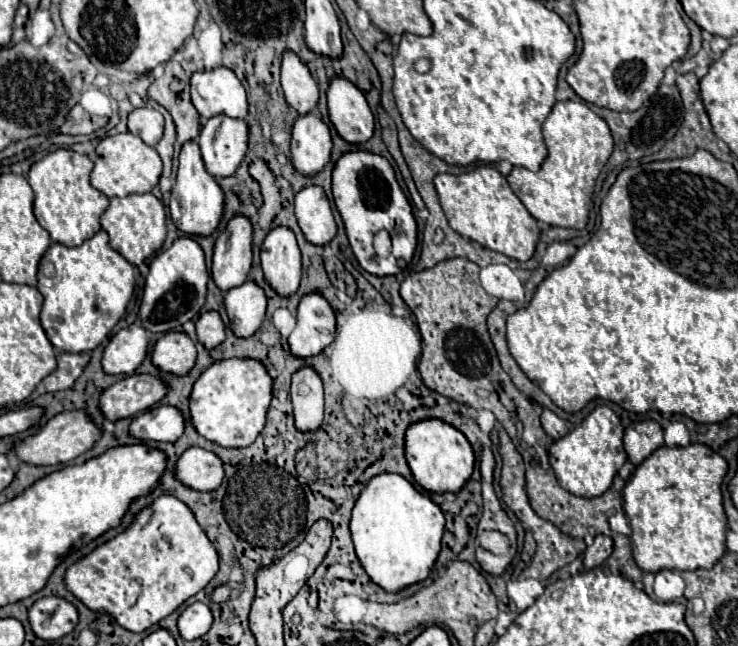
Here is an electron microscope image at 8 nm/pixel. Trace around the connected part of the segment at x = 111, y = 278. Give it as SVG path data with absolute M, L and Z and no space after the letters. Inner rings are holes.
M100 230L78 248L52 244L40 260L38 290L44 296L40 320L42 320L42 328L46 330L48 340L60 352L92 352L96 346L104 342L104 338L112 332L116 322L124 316L126 306L134 292L134 268L116 250L110 248L108 234Z

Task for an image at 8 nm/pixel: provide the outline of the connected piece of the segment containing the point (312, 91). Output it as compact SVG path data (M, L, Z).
M282 52L282 90L298 114L306 114L318 104L318 82L294 52Z

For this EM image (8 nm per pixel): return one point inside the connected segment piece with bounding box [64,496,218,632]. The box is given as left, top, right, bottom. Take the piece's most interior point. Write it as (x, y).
(145, 573)

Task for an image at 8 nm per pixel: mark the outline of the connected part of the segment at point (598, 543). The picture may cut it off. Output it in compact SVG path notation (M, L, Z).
M598 534L594 538L594 544L588 546L586 552L584 552L584 566L594 568L594 566L602 564L610 554L612 554L612 538Z

